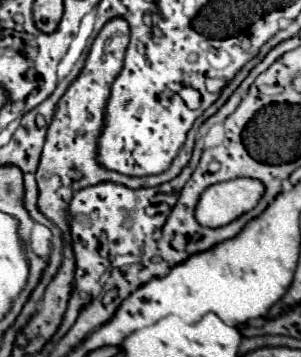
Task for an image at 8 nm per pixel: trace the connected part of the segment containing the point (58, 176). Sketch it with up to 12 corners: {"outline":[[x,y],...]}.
{"outline":[[114,17],[58,101],[36,171],[38,207],[70,241],[68,203],[102,181],[154,187],[98,163],[130,25]]}

